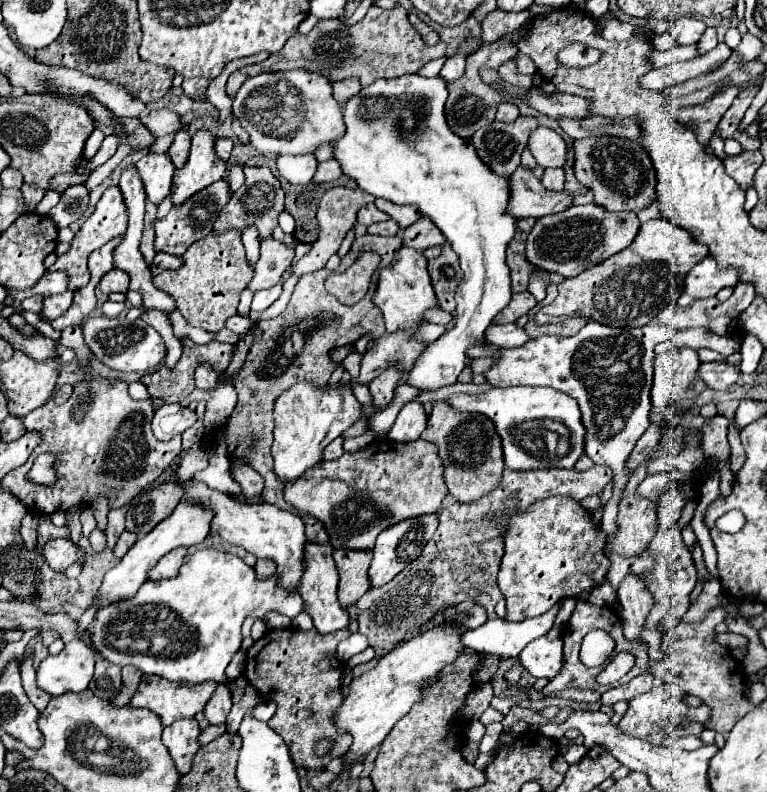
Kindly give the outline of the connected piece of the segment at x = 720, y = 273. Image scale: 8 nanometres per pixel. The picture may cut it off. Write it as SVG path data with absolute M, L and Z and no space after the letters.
M706 256L700 264L690 268L684 280L684 292L694 300L704 300L716 296L722 288L736 286L738 272L736 270L720 270L712 256Z

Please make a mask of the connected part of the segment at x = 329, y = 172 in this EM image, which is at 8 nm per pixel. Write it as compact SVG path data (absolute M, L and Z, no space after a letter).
M337 160L319 162L317 171L313 177L315 183L330 182L338 179L342 175L342 170Z

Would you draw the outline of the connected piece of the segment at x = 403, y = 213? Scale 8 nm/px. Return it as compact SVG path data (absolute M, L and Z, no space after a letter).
M382 198L376 200L376 206L390 214L390 218L394 218L394 222L398 222L398 226L404 230L406 226L414 224L414 220L420 220L422 218L422 212L418 212L418 208L414 206L398 206L398 204L392 204L392 202L386 202Z

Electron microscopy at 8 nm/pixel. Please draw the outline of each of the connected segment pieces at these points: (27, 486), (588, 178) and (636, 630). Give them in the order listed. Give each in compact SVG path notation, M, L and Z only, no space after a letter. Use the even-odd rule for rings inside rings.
M82 372L82 380L74 386L72 396L64 404L54 404L48 400L36 412L30 412L22 422L28 432L38 432L42 436L40 444L30 454L30 460L8 472L2 480L2 488L10 490L24 506L32 512L54 514L66 512L72 506L90 506L98 496L108 496L108 508L122 508L130 504L148 484L152 484L176 458L180 452L180 436L170 442L160 442L154 438L150 422L154 408L148 400L132 400L126 382L110 382L104 378L94 378ZM42 452L58 454L58 482L52 488L36 486L26 480L34 458Z
M590 136L574 140L574 154L574 176L582 186L592 190L594 204L610 212L638 212L656 202L656 172L640 140L620 136Z
M626 574L618 588L618 600L622 606L620 620L624 626L624 636L628 640L638 640L644 630L646 614L652 608L652 594L644 586L644 580L636 574Z

